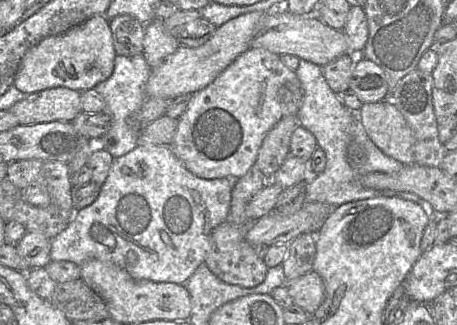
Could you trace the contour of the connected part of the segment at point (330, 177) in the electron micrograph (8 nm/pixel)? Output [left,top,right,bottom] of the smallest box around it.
[295,59,429,207]

